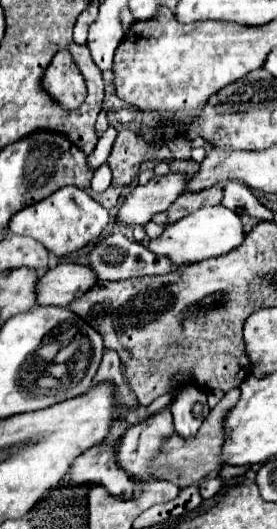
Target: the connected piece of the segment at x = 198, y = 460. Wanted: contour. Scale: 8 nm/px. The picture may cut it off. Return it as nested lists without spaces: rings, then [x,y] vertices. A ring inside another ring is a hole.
[[[230,390],[224,394],[224,398],[218,402],[218,406],[208,414],[208,418],[204,420],[204,426],[200,426],[200,434],[196,434],[196,438],[190,438],[188,442],[184,442],[184,438],[180,438],[178,434],[174,434],[172,438],[168,438],[168,442],[162,446],[162,452],[156,456],[154,462],[154,470],[156,476],[160,478],[170,478],[172,482],[180,484],[180,488],[192,486],[196,482],[200,482],[200,478],[206,478],[212,472],[218,472],[224,464],[222,460],[222,446],[224,446],[224,418],[228,414],[228,410],[232,410],[236,406],[236,402],[240,400],[240,390]]]

